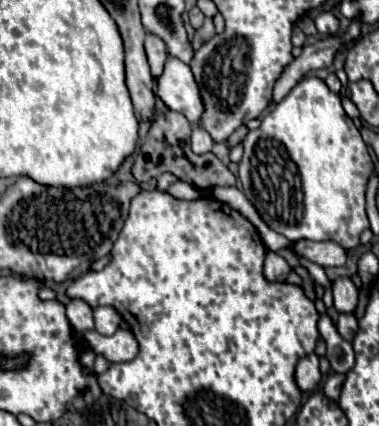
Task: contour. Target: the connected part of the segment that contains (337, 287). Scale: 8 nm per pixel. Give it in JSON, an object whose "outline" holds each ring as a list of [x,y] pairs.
{"outline":[[[342,276],[332,282],[332,292],[334,292],[334,308],[338,312],[354,312],[358,304],[358,288],[348,276]]]}

